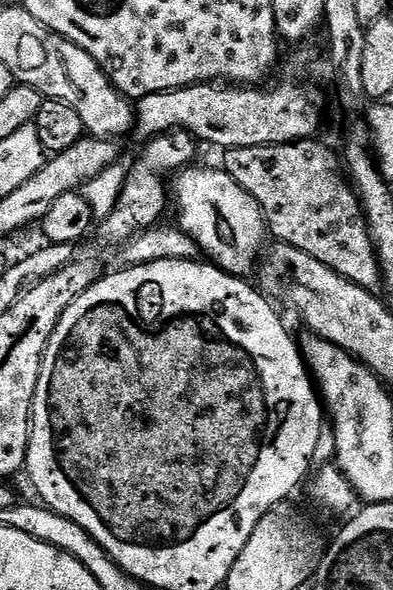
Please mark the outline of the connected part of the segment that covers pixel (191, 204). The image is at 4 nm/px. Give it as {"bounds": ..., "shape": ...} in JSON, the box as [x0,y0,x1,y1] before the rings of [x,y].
{"bounds":[171,168,267,276],"shape":[[[185,168],[176,175],[177,183],[172,183],[171,190],[177,193],[177,214],[181,229],[193,237],[197,242],[198,251],[206,259],[212,260],[228,274],[249,276],[254,273],[259,261],[259,255],[267,242],[267,227],[265,213],[261,211],[261,205],[238,184],[235,179],[223,168],[217,170],[193,170]]]}

